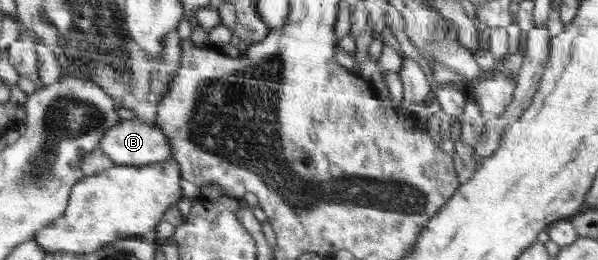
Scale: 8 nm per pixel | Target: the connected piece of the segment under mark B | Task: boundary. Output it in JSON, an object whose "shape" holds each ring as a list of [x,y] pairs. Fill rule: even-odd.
{"shape":[[[122,119],[101,138],[98,149],[115,165],[136,165],[173,160],[170,143],[154,124]]]}

